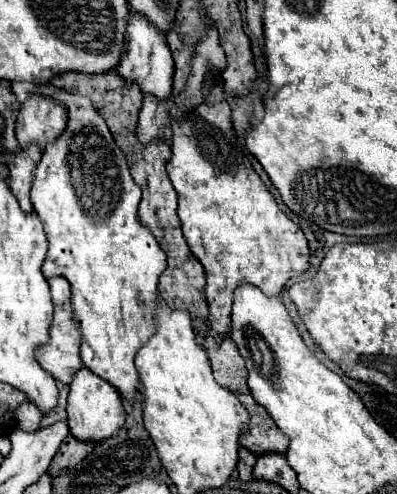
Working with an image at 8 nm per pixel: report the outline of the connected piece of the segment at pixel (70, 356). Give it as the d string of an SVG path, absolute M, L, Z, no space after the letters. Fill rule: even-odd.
M52 278L48 280L50 290L52 290L52 298L54 298L54 320L50 326L50 340L38 348L36 352L36 360L40 362L40 366L58 382L62 384L70 384L74 374L84 366L82 358L80 358L80 330L74 322L74 312L72 312L72 296L70 296L70 284L64 278Z

